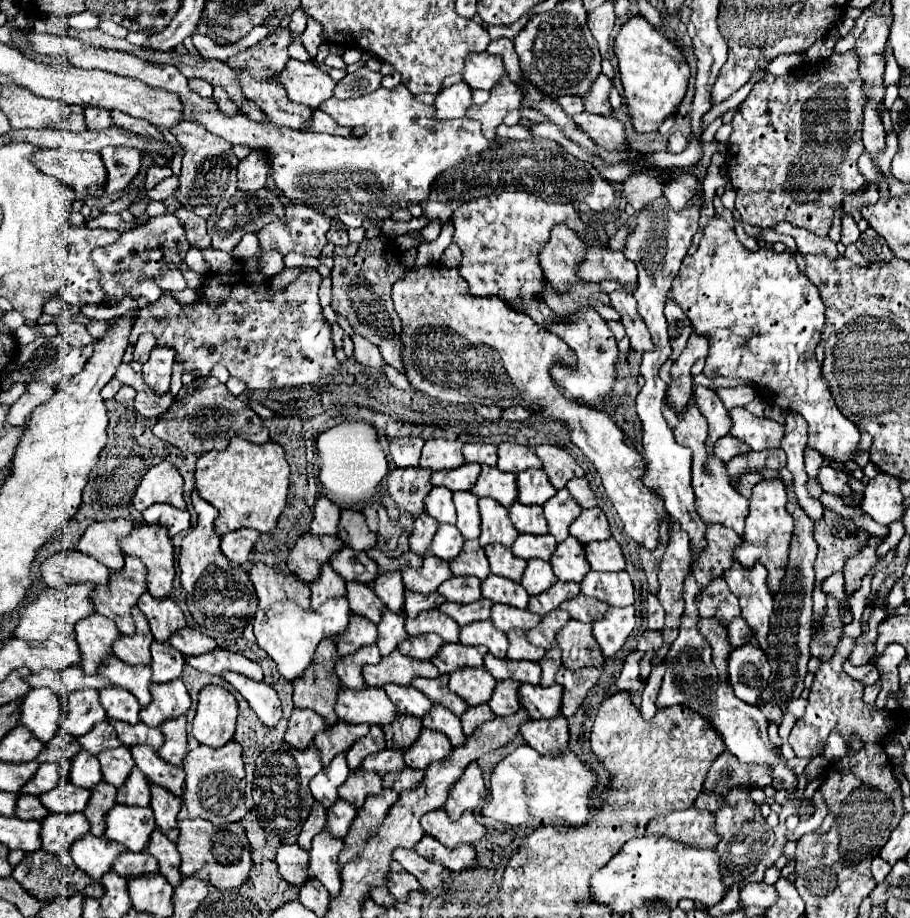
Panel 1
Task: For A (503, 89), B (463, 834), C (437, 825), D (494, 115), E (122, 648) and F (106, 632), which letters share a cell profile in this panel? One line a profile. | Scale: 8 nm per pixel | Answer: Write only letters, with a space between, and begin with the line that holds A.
A D
B C
E
F

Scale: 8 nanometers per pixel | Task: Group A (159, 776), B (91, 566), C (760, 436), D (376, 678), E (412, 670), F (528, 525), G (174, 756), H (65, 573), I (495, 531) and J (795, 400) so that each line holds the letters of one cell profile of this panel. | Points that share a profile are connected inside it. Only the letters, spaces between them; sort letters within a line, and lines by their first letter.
A
B H
C
D E
F
G
I
J

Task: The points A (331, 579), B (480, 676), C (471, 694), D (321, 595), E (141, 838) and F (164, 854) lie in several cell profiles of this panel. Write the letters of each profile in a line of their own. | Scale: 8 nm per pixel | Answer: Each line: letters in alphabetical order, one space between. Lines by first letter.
A D
B C
E
F

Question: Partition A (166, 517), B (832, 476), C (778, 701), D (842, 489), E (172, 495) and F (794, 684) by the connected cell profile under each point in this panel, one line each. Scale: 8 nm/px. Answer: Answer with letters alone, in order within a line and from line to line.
A
B D
C F
E

